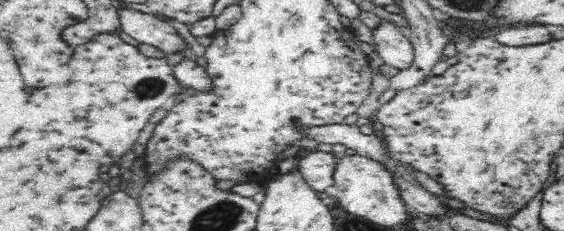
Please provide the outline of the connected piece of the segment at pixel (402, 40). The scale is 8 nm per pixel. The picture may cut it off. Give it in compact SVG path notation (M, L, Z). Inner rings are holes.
M382 20L377 28L372 29L372 37L376 52L385 64L400 70L411 65L414 60L414 49L407 31L393 22Z

